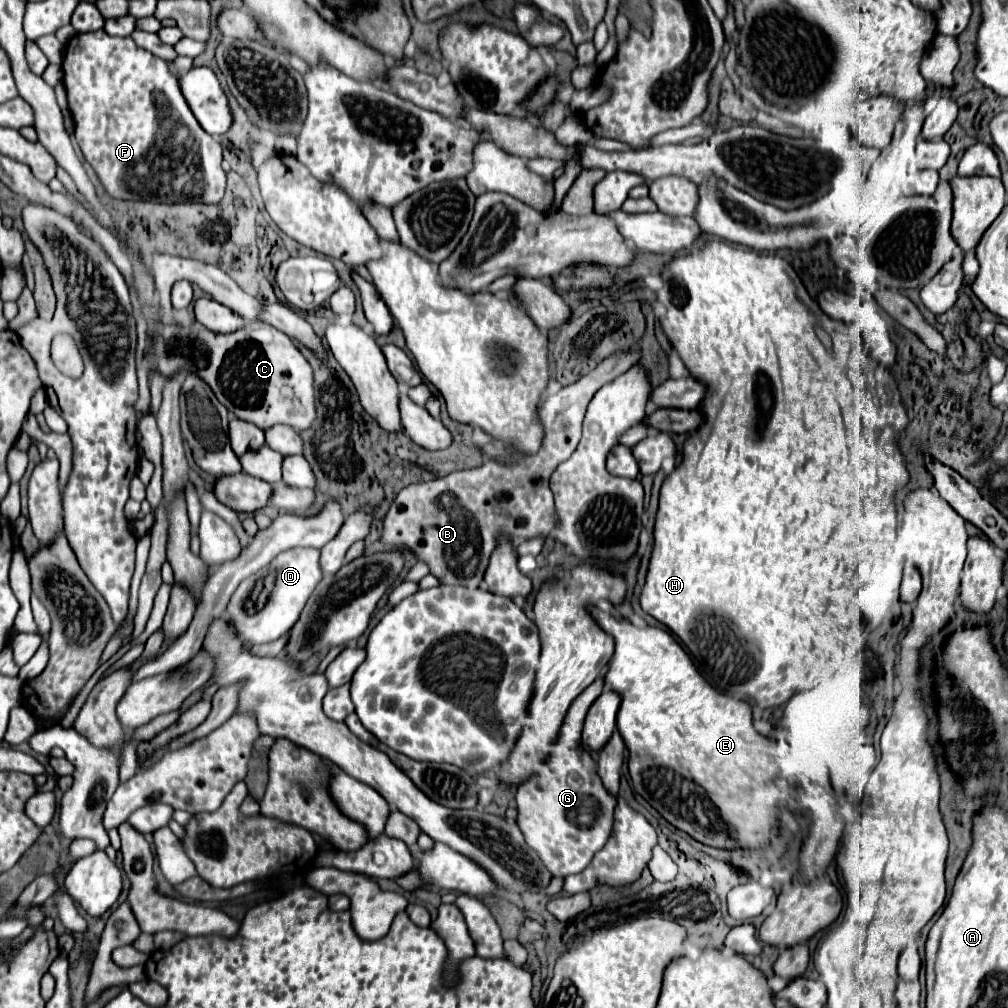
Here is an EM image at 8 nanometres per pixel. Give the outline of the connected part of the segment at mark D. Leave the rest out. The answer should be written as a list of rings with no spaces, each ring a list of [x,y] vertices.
[[[317,548],[285,550],[279,556],[275,556],[275,560],[271,560],[269,568],[255,572],[253,576],[245,578],[239,584],[239,588],[231,596],[227,614],[233,618],[243,638],[251,640],[253,644],[263,644],[263,642],[277,640],[279,636],[287,634],[289,628],[293,628],[313,588],[321,582],[323,572],[319,566],[319,556],[321,556],[321,550]]]

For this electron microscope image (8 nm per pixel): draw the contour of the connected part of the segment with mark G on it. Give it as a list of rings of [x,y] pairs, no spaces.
[[[601,672],[597,680],[569,706],[561,732],[557,734],[553,748],[549,748],[549,764],[545,764],[543,772],[533,774],[533,780],[525,780],[515,798],[519,808],[517,824],[523,830],[527,844],[541,856],[553,876],[581,872],[591,862],[593,854],[605,846],[613,830],[617,798],[605,792],[601,778],[597,776],[597,764],[581,744],[585,714],[605,688],[601,676],[605,676],[605,672]]]

